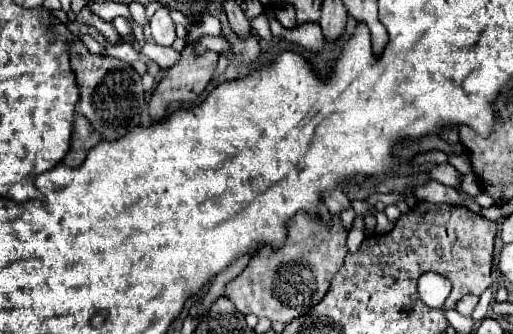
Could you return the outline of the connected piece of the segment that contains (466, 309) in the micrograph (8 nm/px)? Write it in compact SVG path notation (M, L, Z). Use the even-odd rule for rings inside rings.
M464 296L458 304L456 304L456 310L462 314L462 316L470 316L472 310L476 308L478 304L478 296Z

